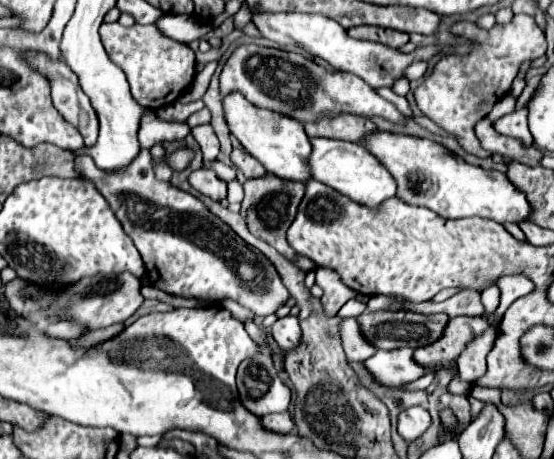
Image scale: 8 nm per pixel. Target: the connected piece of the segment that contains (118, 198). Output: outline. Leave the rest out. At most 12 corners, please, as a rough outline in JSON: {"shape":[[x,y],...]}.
{"shape":[[78,154],[136,244],[152,286],[232,298],[288,300],[276,268],[196,196]]}

